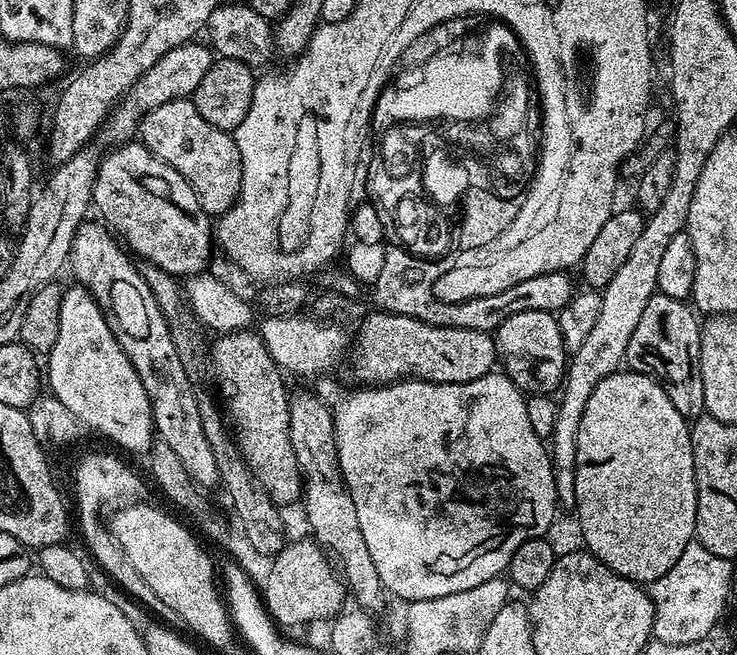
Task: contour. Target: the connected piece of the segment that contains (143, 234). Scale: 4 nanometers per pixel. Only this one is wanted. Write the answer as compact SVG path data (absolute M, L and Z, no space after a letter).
M129 142L116 147L111 150L105 151L100 157L100 165L96 170L96 181L92 183L92 203L95 211L100 211L99 219L103 221L105 225L123 243L126 245L127 251L131 253L133 257L145 260L146 262L152 262L154 266L158 266L162 270L169 272L171 276L177 278L187 278L196 276L203 273L209 266L208 259L212 256L212 248L214 252L214 224L210 219L207 212L202 210L202 206L198 206L198 198L194 198L194 190L190 190L190 186L186 182L186 178L182 178L182 174L178 174L178 170L174 170L170 166L166 166L166 162L162 162L156 157L145 144L139 142Z

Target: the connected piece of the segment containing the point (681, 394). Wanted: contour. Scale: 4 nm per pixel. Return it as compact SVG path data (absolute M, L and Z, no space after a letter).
M657 291L646 302L634 334L630 334L630 346L626 346L625 365L633 372L641 372L656 380L666 390L674 410L685 418L696 418L704 412L702 372L699 370L699 338L701 321L697 313L685 301L670 298Z

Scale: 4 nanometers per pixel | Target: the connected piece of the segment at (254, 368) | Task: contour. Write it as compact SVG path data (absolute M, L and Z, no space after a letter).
M252 330L225 332L217 335L210 344L210 376L216 379L215 391L222 401L226 419L236 437L236 444L244 453L244 462L256 483L264 489L277 505L285 506L291 500L299 501L302 496L302 477L298 458L294 458L294 446L290 446L288 433L289 393L284 393L284 380L279 365L271 357L263 338Z

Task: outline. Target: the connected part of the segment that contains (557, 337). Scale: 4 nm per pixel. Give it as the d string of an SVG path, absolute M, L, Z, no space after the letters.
M522 310L522 314L514 314L514 318L506 318L506 322L498 326L494 339L504 375L509 376L521 392L552 394L563 385L570 356L562 342L562 330L553 313Z

